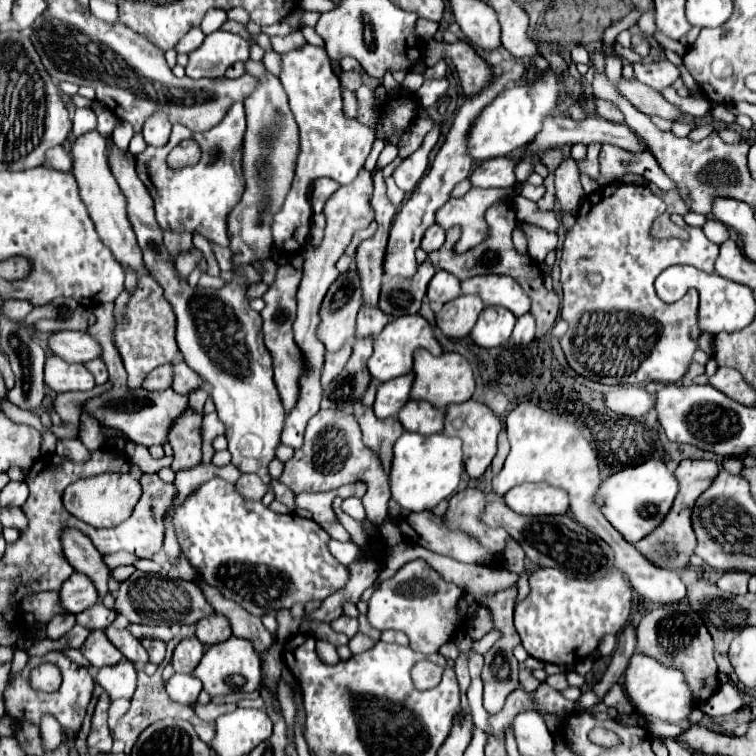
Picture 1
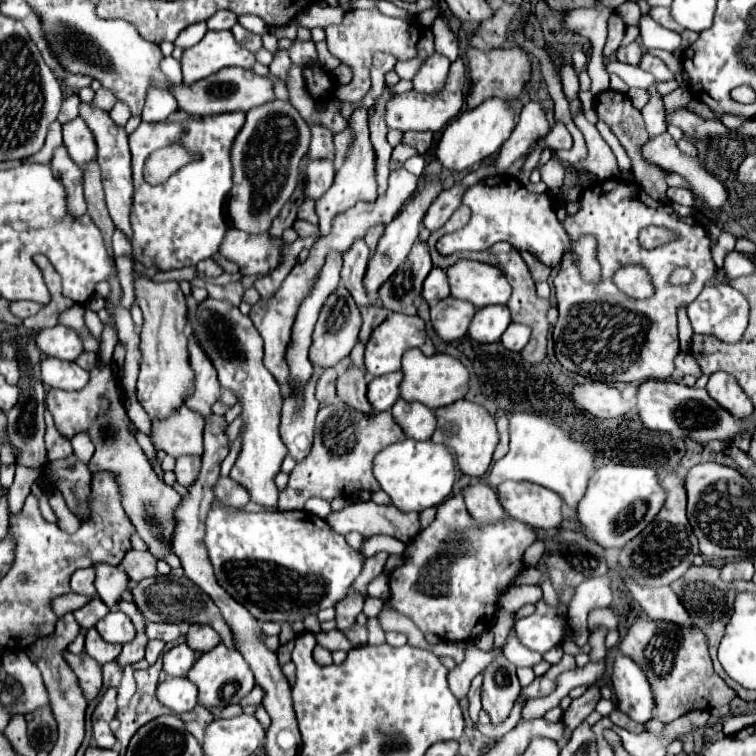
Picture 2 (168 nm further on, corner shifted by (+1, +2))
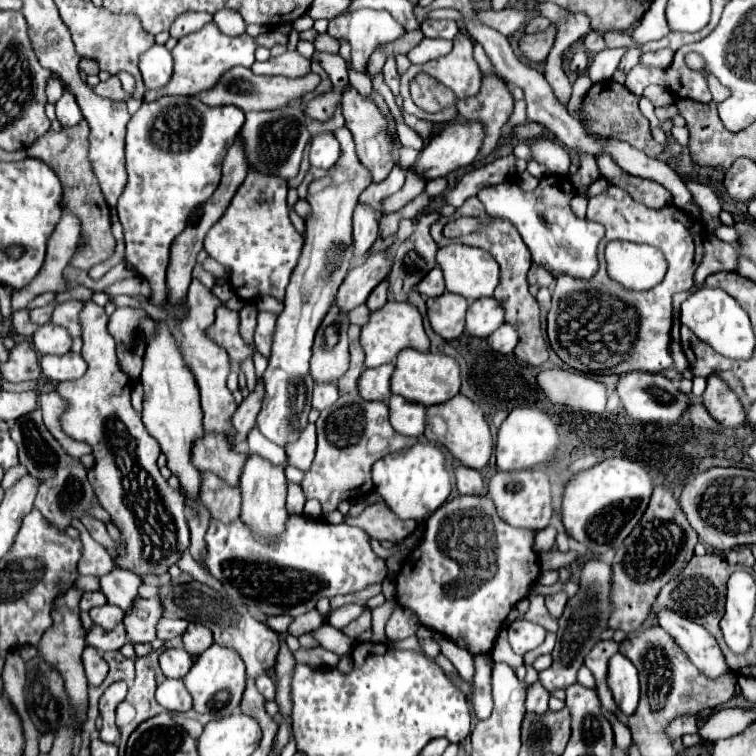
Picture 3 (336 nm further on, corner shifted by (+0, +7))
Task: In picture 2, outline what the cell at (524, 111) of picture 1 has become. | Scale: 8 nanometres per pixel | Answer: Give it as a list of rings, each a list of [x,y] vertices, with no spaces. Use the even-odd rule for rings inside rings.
[[[488,99],[476,109],[470,109],[458,115],[444,129],[442,139],[436,147],[436,161],[448,171],[466,171],[472,165],[494,155],[502,147],[502,143],[512,135],[514,127],[516,127],[516,121],[514,121],[512,105],[500,103],[500,99]]]

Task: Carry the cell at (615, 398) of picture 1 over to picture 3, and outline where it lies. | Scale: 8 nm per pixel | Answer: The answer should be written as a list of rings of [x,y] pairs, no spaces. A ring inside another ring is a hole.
[[[543,370],[537,376],[539,386],[551,402],[575,410],[601,414],[607,406],[607,386],[573,370]]]

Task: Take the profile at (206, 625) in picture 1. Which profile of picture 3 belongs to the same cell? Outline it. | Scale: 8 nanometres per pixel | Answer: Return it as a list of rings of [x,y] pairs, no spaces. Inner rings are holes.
[[[189,624],[183,634],[183,644],[187,652],[199,656],[213,644],[213,632],[209,632],[209,628],[205,628],[203,624]]]

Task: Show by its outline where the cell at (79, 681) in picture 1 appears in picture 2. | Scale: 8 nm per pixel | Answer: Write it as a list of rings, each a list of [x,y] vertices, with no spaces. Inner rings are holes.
[[[66,651],[64,657],[66,657],[68,665],[72,667],[72,671],[76,673],[86,699],[88,701],[96,699],[96,695],[100,693],[100,687],[102,687],[102,665],[98,661],[92,661],[92,657],[88,657],[86,653],[74,655],[74,653]]]

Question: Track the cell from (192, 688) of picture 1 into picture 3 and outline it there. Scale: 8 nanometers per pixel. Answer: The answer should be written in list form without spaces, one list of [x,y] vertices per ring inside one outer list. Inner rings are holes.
[[[165,680],[155,692],[157,702],[169,712],[187,712],[191,710],[191,694],[187,692],[183,680]]]

